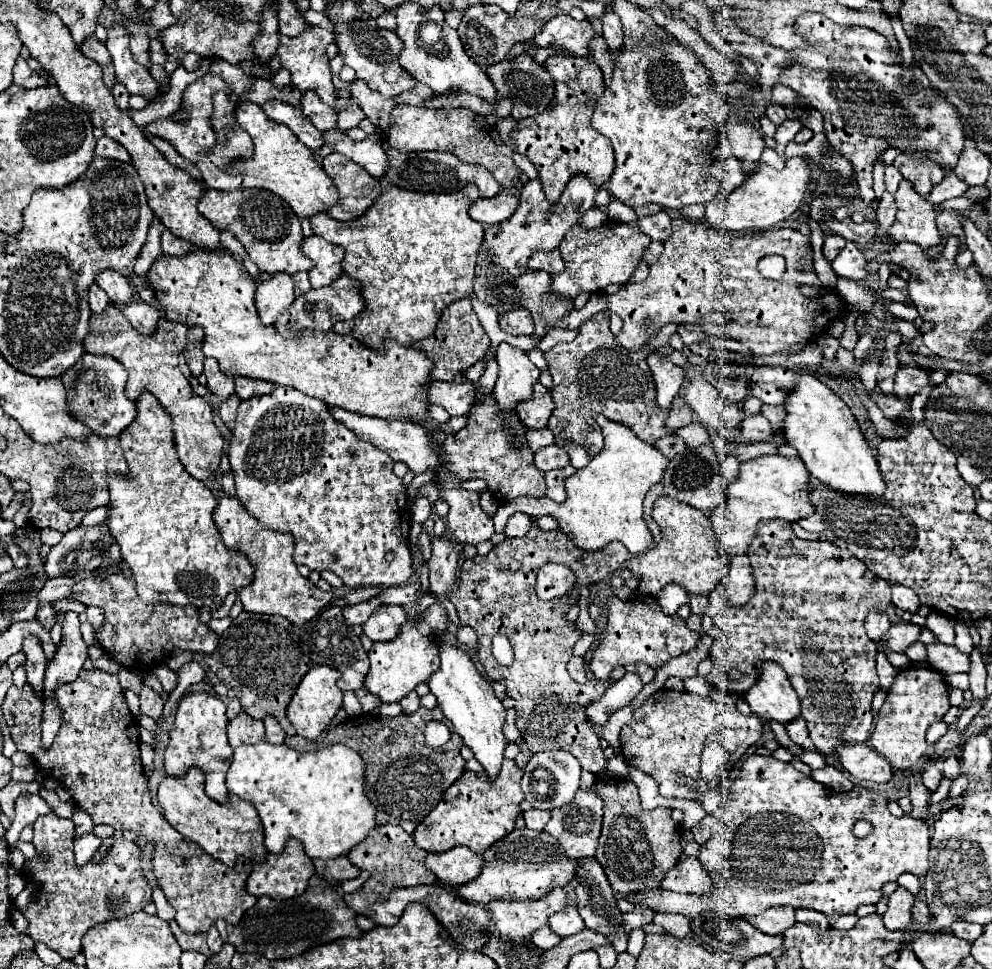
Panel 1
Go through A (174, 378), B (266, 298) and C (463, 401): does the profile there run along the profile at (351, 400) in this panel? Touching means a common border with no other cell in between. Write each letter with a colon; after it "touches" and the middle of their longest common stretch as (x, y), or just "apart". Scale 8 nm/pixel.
A: touches (175, 321)
B: touches (256, 310)
C: touches (426, 393)

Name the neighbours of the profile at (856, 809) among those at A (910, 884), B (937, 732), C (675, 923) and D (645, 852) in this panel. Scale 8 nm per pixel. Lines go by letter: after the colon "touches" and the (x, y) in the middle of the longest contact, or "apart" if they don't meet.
A: touches (907, 871)
B: apart
C: touches (672, 912)
D: touches (642, 891)

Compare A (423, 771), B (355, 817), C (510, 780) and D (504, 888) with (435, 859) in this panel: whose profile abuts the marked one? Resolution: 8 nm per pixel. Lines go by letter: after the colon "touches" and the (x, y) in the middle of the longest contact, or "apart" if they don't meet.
A: apart
B: apart
C: touches (457, 845)
D: touches (474, 877)

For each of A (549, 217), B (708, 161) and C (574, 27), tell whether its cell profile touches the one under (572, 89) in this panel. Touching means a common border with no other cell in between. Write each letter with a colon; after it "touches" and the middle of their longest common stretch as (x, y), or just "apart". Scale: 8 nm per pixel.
A: touches (565, 186)
B: touches (592, 113)
C: touches (578, 55)

